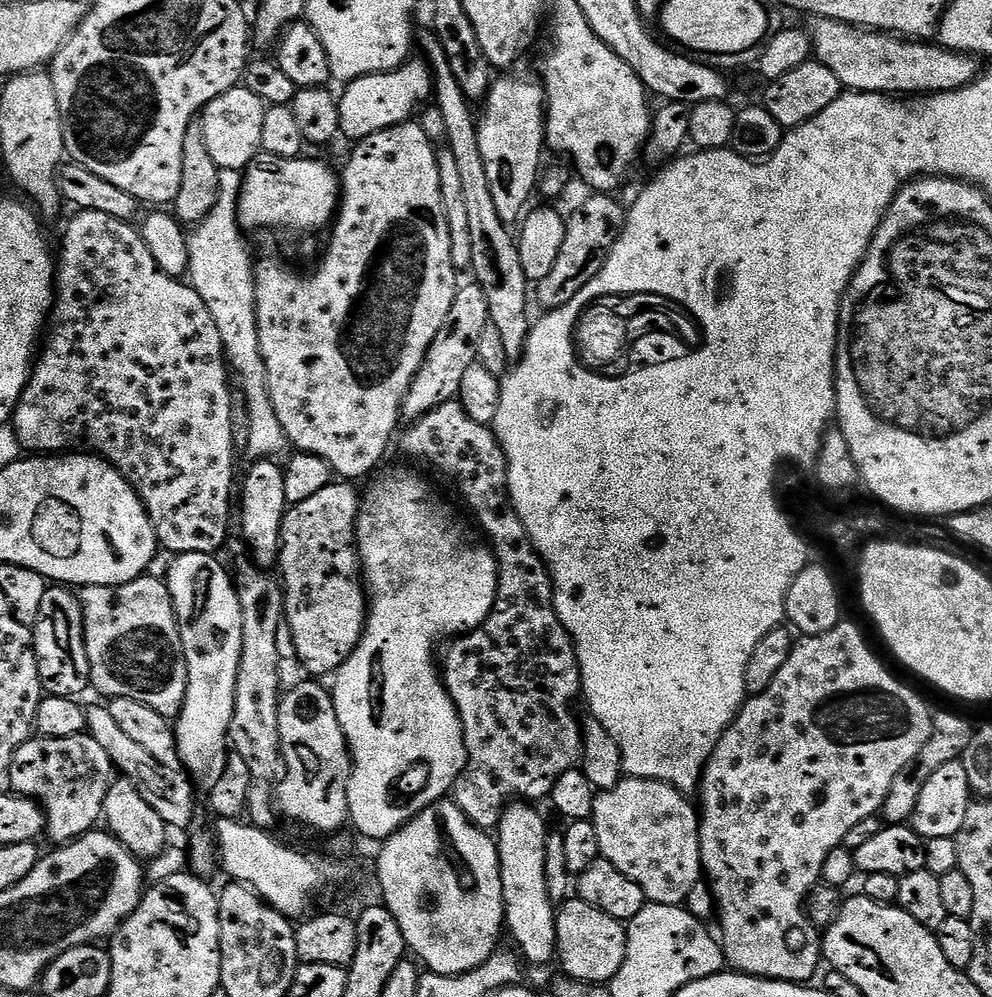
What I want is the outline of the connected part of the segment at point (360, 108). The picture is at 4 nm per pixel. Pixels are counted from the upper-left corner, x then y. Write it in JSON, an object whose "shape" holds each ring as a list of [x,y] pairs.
{"shape":[[[409,59],[392,72],[375,72],[373,76],[359,76],[357,80],[347,81],[344,96],[339,97],[340,101],[340,131],[346,137],[349,136],[352,142],[359,142],[374,134],[378,130],[392,128],[396,124],[402,124],[413,119],[412,111],[421,107],[420,100],[433,95],[434,81],[432,69],[428,67],[423,59]]]}

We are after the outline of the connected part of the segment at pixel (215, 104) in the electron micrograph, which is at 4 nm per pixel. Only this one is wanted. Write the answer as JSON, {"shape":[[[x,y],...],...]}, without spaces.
{"shape":[[[237,86],[214,98],[202,109],[198,120],[202,126],[202,138],[206,138],[206,150],[210,150],[210,158],[214,158],[220,169],[229,168],[243,173],[257,159],[261,151],[265,107],[264,101],[259,100],[250,89]]]}

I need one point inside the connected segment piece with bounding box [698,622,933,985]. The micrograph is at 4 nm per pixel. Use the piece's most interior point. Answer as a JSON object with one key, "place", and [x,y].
{"place":[807,760]}

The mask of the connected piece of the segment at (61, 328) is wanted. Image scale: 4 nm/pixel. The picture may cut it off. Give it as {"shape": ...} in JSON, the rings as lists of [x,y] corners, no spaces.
{"shape":[[[80,210],[75,213],[76,217],[64,228],[64,241],[58,248],[58,263],[56,265],[56,283],[54,285],[54,303],[50,313],[50,331],[46,336],[46,343],[39,353],[38,359],[32,365],[32,374],[28,377],[28,385],[24,387],[24,393],[20,395],[20,401],[14,413],[14,429],[23,451],[28,454],[60,454],[65,450],[72,450],[75,444],[85,444],[85,449],[99,454],[108,463],[113,464],[128,481],[131,482],[133,490],[140,495],[148,516],[152,519],[152,524],[156,528],[156,538],[161,549],[168,549],[173,554],[182,552],[206,552],[209,554],[219,553],[219,548],[228,540],[228,511],[231,510],[232,496],[234,500],[234,490],[232,494],[232,483],[236,480],[236,428],[232,425],[232,388],[228,385],[228,372],[230,376],[230,364],[226,359],[222,334],[218,334],[218,326],[214,326],[214,318],[210,318],[210,310],[206,310],[206,302],[192,289],[191,283],[175,276],[168,276],[154,262],[154,254],[146,246],[146,242],[141,238],[139,231],[129,221],[119,220],[110,214],[98,214],[98,210]]]}

